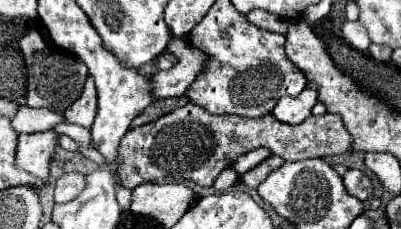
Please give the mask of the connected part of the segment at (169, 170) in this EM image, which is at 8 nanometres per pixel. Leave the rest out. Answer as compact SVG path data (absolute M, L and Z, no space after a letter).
M188 103L166 117L134 127L126 133L120 145L120 177L122 185L128 189L146 181L162 179L190 179L202 187L210 187L218 173L230 167L236 157L258 147L266 147L286 161L300 161L346 153L352 147L352 135L346 131L342 117L336 113L324 113L320 117L310 115L306 121L292 127L278 121L272 113L256 119L212 115L204 107Z

